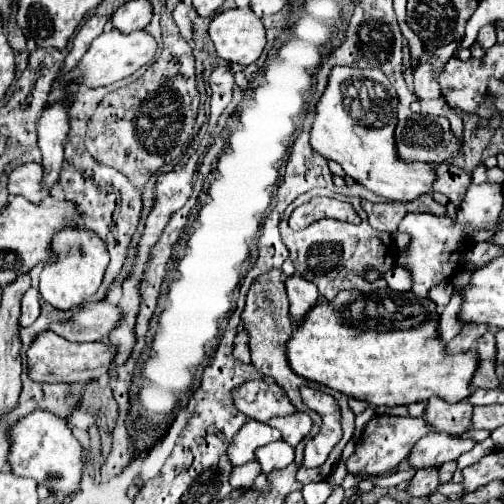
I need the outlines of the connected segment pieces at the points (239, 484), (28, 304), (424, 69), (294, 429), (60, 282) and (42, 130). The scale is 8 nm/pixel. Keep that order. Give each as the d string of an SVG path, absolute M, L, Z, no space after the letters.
M253 461L249 465L237 465L229 475L229 483L233 489L249 489L253 485L253 479L259 473L261 473L261 467L257 461Z
M31 287L25 295L23 295L23 303L21 303L21 319L19 325L27 327L31 325L39 315L39 293Z
M461 39L459 41L453 41L449 43L447 47L439 47L433 55L431 61L419 65L415 69L415 97L419 101L425 101L425 99L437 99L439 97L439 85L437 85L437 75L443 71L445 63L449 61L449 57L455 53L455 49L459 47Z
M295 411L293 415L285 415L285 417L275 417L269 419L269 425L281 431L281 439L287 441L289 445L297 445L309 431L311 431L311 419L305 413Z
M65 227L53 235L51 251L55 255L53 263L45 263L39 281L41 297L61 311L69 311L89 299L101 285L105 269L109 265L109 253L105 241L91 229Z
M53 103L53 107L45 107L41 119L37 123L39 133L39 149L41 149L41 165L43 165L43 187L51 189L59 181L59 171L63 163L63 141L69 131L69 119L65 119L65 107L61 103Z

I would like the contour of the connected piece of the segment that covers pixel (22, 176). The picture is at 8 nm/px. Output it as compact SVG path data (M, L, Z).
M23 163L15 167L7 177L7 189L11 195L23 195L25 199L39 203L49 195L49 191L41 191L41 185L37 183L41 179L41 165L39 163Z

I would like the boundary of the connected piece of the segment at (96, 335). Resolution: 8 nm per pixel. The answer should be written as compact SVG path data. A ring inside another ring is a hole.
M107 301L85 303L71 319L57 321L49 325L49 331L65 337L67 341L99 341L111 329L117 327L121 319L121 311L117 305Z

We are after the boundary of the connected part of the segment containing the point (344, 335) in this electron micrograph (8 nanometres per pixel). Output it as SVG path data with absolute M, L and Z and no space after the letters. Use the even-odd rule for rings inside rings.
M341 291L333 301L321 299L309 309L303 321L293 327L295 331L285 345L285 355L291 369L299 377L367 401L375 407L411 405L417 401L427 401L429 397L441 397L447 403L457 403L467 399L471 393L467 387L469 379L473 377L473 367L477 367L477 355L473 355L473 351L445 355L443 343L437 337L437 321L437 305L427 297L417 297L413 291Z

